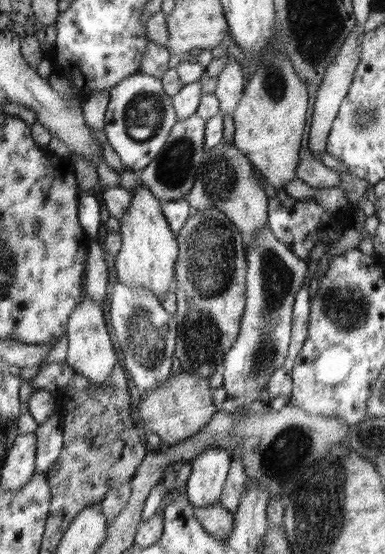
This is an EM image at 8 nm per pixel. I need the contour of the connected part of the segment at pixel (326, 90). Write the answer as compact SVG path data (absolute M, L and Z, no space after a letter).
M354 27L354 31L350 32L340 55L334 59L334 63L330 63L330 71L326 71L326 79L322 79L322 87L318 87L318 99L314 103L314 109L312 108L314 115L312 115L312 121L310 121L310 134L308 134L309 148L306 151L313 157L317 157L318 161L321 161L322 153L327 151L327 137L331 126L339 113L348 89L350 89L350 84L354 80L356 68L360 64L361 47L357 29L358 27Z

